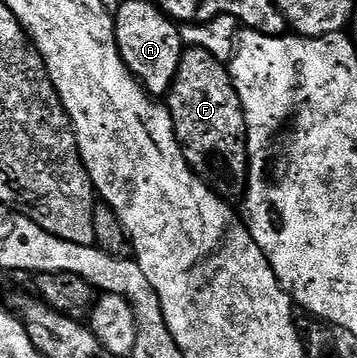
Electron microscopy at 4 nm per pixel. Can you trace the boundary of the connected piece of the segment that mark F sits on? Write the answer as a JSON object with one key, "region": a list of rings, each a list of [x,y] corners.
{"region":[[[185,48],[184,52],[180,54],[178,71],[174,75],[172,85],[166,94],[166,104],[172,116],[174,135],[182,147],[182,155],[188,166],[219,197],[225,199],[243,198],[244,186],[248,184],[248,136],[244,134],[246,119],[242,111],[242,103],[238,99],[238,91],[234,91],[229,66],[216,59],[214,55],[210,55],[208,51]]]}

